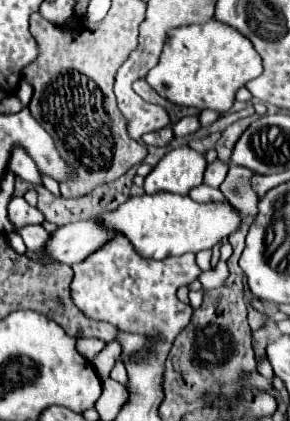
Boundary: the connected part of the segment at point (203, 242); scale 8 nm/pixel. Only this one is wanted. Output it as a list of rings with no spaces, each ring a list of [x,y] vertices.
[[[171,192],[131,196],[113,212],[95,216],[95,220],[99,220],[109,232],[119,232],[127,236],[139,256],[151,260],[209,250],[219,244],[223,236],[229,236],[231,232],[239,230],[241,218],[243,214],[227,204],[199,204],[189,196],[179,196]]]

